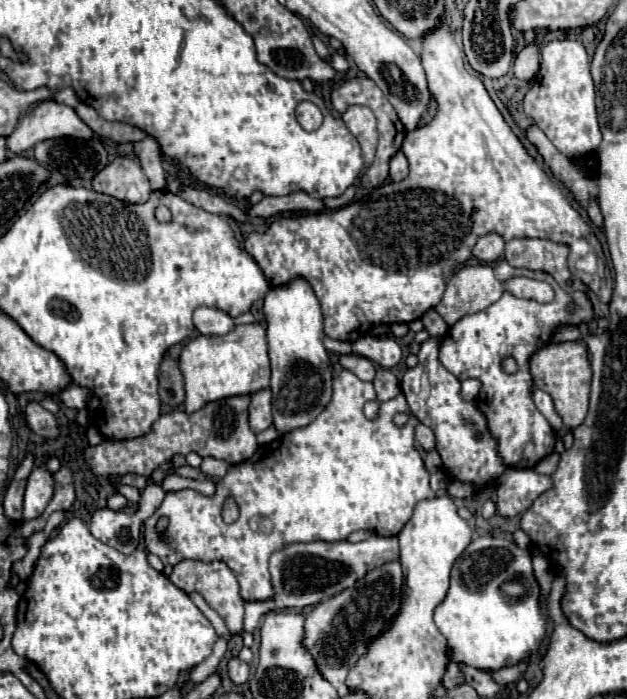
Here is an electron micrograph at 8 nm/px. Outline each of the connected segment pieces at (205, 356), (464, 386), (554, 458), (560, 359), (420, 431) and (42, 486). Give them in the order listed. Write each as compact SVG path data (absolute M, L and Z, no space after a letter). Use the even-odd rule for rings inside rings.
M259 323L235 325L227 335L197 335L191 339L179 357L179 367L185 375L185 411L193 413L209 401L219 401L233 395L253 395L269 387L269 355L265 329Z
M467 379L461 383L461 397L465 401L473 401L475 395L479 393L479 389L481 389L481 383L477 379Z
M551 453L551 455L547 455L545 459L541 459L539 463L537 463L537 467L535 467L535 471L537 473L543 473L543 475L551 475L553 471L555 471L555 467L557 467L557 461L560 459L560 454Z
M551 343L539 349L531 359L531 375L535 385L553 397L555 410L568 429L574 429L585 420L591 389L591 363L587 347L581 343Z
M417 425L417 431L415 431L415 439L419 443L419 447L423 447L425 451L431 451L435 447L435 435L429 427L425 425Z
M37 465L27 481L21 521L25 523L39 517L51 497L53 497L53 475L43 465Z

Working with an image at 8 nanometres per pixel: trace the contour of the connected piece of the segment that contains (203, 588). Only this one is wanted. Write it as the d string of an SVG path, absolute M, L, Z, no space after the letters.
M181 561L179 565L173 567L173 573L169 577L179 589L183 589L185 593L199 593L209 607L213 607L225 621L227 629L237 635L243 629L243 605L245 601L239 595L239 583L233 575L233 571L219 561L213 563L203 563L203 561Z

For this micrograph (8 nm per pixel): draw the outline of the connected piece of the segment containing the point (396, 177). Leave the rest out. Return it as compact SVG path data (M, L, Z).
M397 151L397 155L393 155L393 159L391 159L389 175L391 175L391 179L393 179L393 181L401 181L401 179L405 179L405 177L407 177L407 173L409 173L407 157L405 157L401 151Z

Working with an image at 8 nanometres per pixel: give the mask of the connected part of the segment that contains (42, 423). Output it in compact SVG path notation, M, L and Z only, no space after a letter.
M27 403L25 407L25 423L29 429L41 437L57 437L57 421L53 413L43 409L39 403Z

